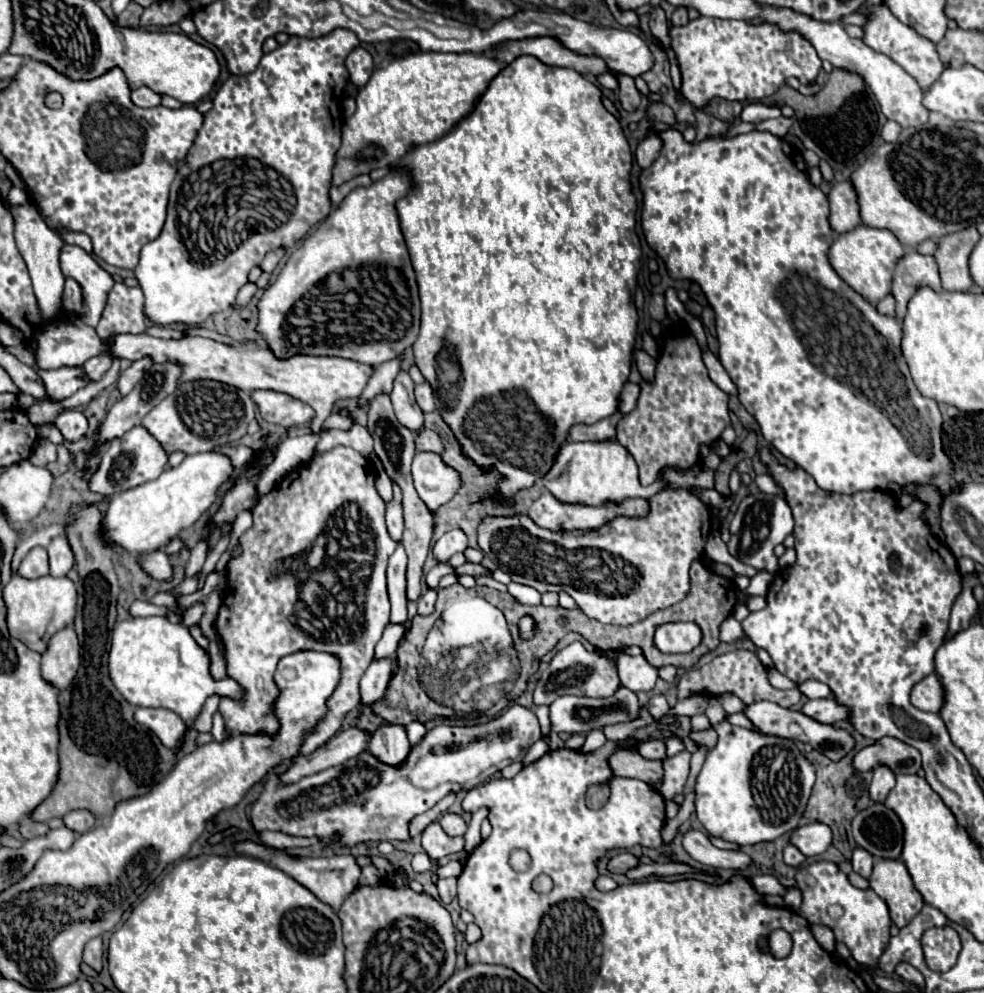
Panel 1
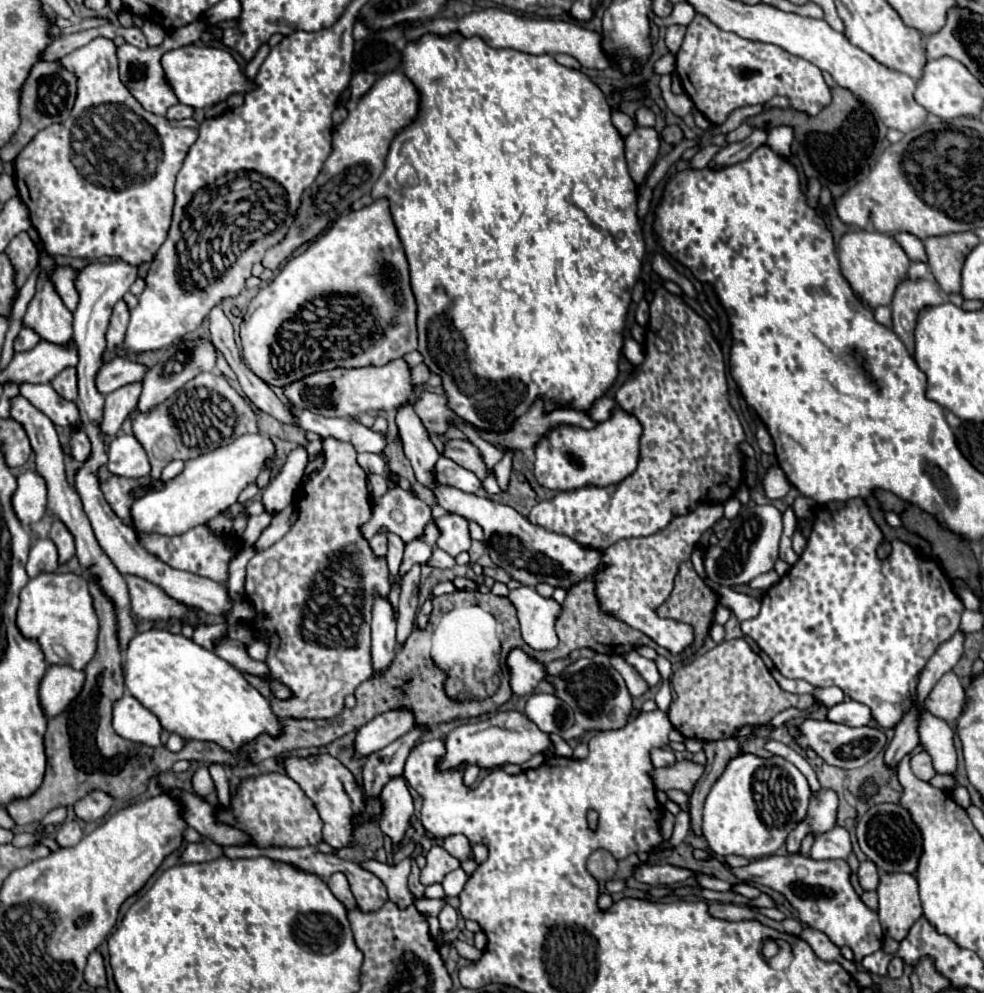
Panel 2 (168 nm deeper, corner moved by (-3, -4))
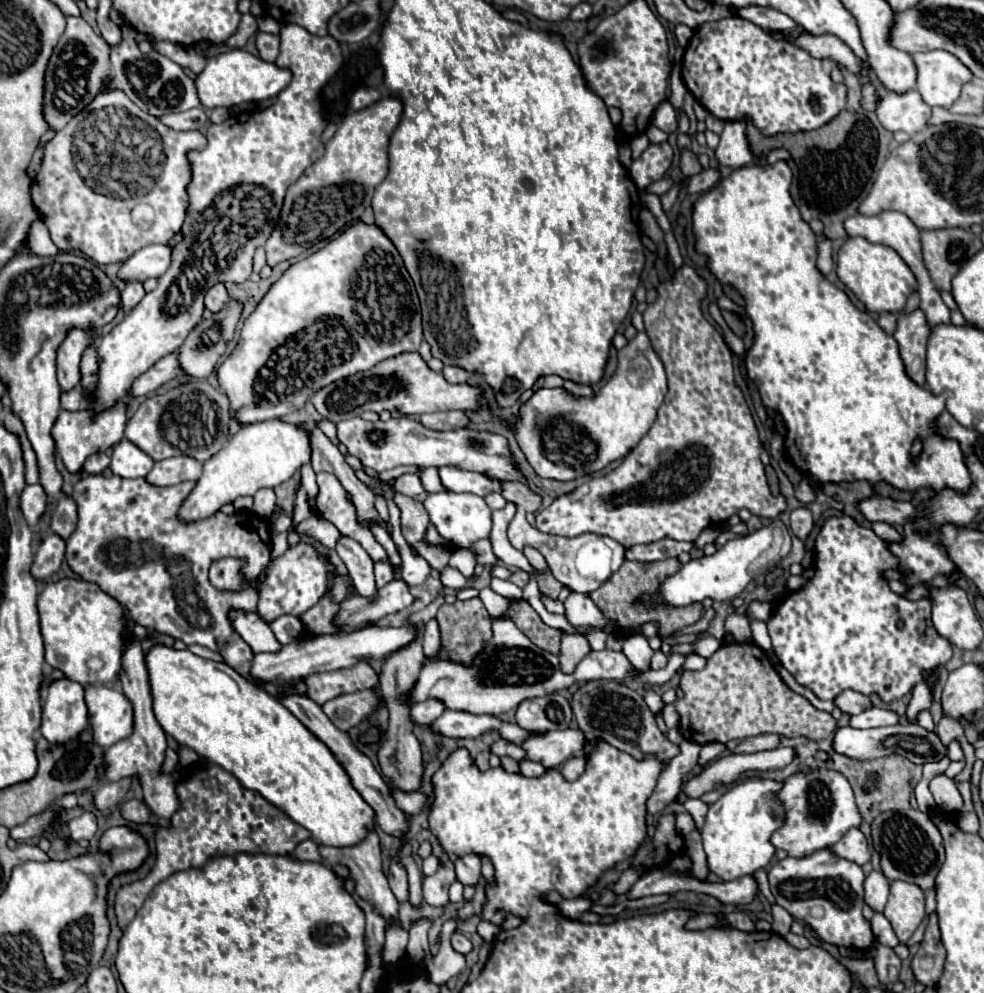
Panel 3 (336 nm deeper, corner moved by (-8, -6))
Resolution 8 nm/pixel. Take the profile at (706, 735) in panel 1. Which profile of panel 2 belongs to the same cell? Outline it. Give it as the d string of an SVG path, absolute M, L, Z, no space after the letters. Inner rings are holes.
M732 737L704 743L706 769L704 769L702 777L698 779L698 783L692 791L692 799L690 799L690 817L692 817L692 827L696 833L700 831L700 825L702 825L702 805L704 805L708 791L714 785L714 781L720 777L722 765L726 765L726 757L734 757L734 753L738 753L738 749L740 749L740 743Z

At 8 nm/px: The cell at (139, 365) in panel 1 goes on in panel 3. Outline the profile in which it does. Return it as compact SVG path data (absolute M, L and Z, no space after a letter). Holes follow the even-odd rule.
M119 403L119 407L111 407L111 411L103 411L103 415L83 415L83 411L75 411L75 413L61 411L59 413L59 419L55 421L55 427L51 433L55 439L57 451L69 473L79 473L89 455L97 451L105 451L123 439L123 429L127 421L125 409L127 405Z

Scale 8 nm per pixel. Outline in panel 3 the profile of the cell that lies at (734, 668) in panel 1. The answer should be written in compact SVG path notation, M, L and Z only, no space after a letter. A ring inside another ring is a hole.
M729 643L723 645L717 653L713 653L707 661L707 667L701 671L685 671L681 675L681 691L685 697L677 703L677 711L681 715L681 731L683 737L695 739L697 743L729 743L731 739L777 733L781 737L799 737L805 735L809 739L827 739L835 733L837 721L831 713L813 707L803 695L795 693L785 685L785 681L775 671L767 653L753 643Z

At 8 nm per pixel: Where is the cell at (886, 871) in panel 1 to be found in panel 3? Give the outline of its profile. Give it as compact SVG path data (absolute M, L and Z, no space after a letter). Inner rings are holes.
M891 881L889 901L887 901L883 915L889 919L897 939L901 939L901 943L905 943L915 933L915 929L919 927L919 923L925 917L923 891L913 883Z

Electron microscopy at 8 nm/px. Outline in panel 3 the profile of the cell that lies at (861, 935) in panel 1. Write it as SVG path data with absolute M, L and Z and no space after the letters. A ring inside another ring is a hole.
M829 849L801 859L785 857L769 869L771 893L783 909L797 921L811 925L825 943L857 951L867 951L875 941L871 925L861 915L863 881L865 873L857 863L833 855Z

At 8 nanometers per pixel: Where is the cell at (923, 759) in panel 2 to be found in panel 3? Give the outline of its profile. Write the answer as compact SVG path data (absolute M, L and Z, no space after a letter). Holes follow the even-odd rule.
M937 775L929 787L935 797L935 803L939 807L943 807L943 811L955 813L955 815L959 815L963 811L963 797L953 779L947 779L945 775Z

